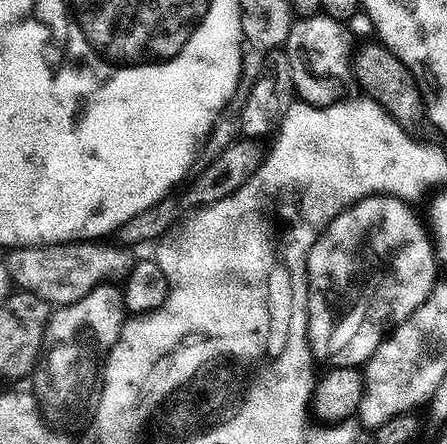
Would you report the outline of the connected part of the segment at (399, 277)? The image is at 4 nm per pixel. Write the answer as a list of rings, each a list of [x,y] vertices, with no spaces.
[[[377,195],[375,197],[364,197],[342,212],[327,225],[324,233],[314,243],[308,256],[308,342],[312,344],[313,354],[321,362],[329,361],[327,364],[332,367],[351,365],[360,367],[372,356],[381,341],[388,336],[390,330],[405,321],[410,314],[417,309],[422,302],[428,298],[430,280],[428,281],[428,253],[430,257],[430,233],[420,222],[420,217],[415,213],[413,206],[401,197],[391,195]]]

